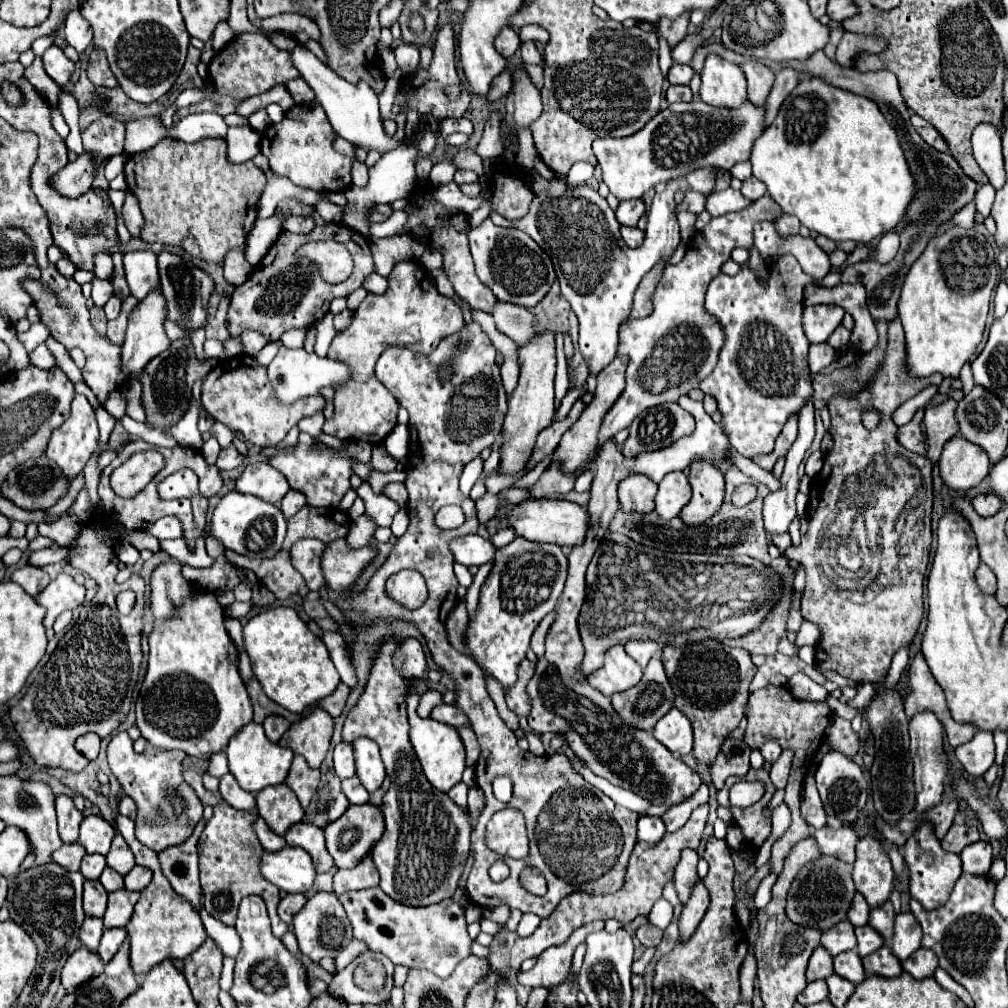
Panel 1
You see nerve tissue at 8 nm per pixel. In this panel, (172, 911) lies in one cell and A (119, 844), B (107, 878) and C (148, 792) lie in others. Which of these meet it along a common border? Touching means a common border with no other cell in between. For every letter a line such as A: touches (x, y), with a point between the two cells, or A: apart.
A: touches (128, 846)
B: apart
C: touches (140, 841)

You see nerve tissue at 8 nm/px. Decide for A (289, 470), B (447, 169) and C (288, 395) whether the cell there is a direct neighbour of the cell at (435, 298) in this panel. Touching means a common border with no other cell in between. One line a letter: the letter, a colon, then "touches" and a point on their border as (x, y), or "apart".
A: touches (359, 440)
B: apart
C: touches (347, 365)

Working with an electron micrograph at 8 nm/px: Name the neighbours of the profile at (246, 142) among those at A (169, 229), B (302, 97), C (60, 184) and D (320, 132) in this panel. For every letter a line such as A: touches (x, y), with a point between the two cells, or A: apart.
A: touches (230, 161)
B: apart
C: apart
D: touches (260, 142)

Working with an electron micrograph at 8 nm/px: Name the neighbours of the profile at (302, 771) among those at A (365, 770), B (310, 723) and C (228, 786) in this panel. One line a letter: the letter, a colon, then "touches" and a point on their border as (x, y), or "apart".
A: apart
B: touches (306, 761)
C: apart

